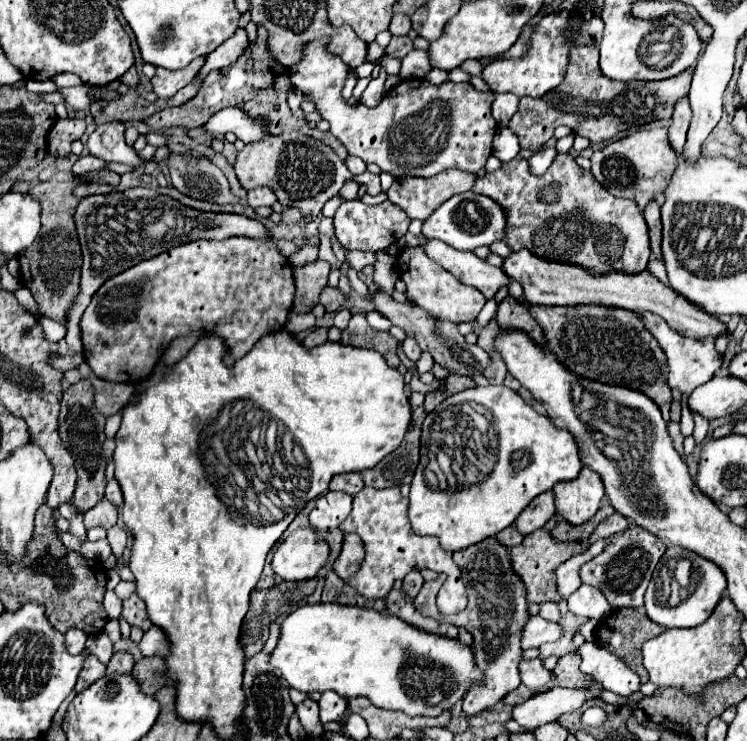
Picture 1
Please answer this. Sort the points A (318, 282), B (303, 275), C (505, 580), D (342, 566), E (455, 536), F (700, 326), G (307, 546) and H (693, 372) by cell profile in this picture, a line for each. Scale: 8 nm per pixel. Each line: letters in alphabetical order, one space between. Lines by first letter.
A B
C
D
E
F
G
H

